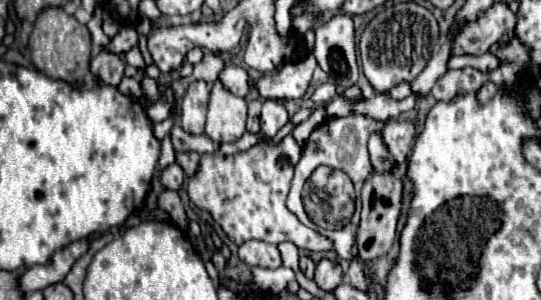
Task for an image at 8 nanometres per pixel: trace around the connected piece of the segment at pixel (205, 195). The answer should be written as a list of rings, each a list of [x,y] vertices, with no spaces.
[[[291,135],[283,137],[273,147],[257,143],[251,149],[235,155],[201,155],[197,173],[189,177],[189,199],[199,209],[209,211],[235,245],[241,245],[249,239],[261,239],[273,245],[281,241],[293,241],[299,249],[329,251],[333,247],[331,241],[317,231],[305,227],[285,207],[285,197],[291,189],[293,169],[299,157],[301,147]]]

